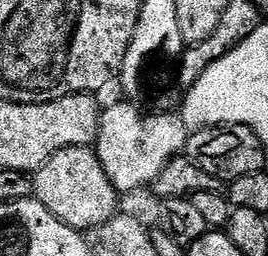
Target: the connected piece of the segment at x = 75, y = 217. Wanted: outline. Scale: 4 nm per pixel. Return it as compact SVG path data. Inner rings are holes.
M91 146L67 147L54 153L44 166L35 172L34 179L35 198L44 203L46 209L50 209L50 213L54 213L66 225L77 229L95 229L118 213L119 207L116 206L119 205L121 196Z

